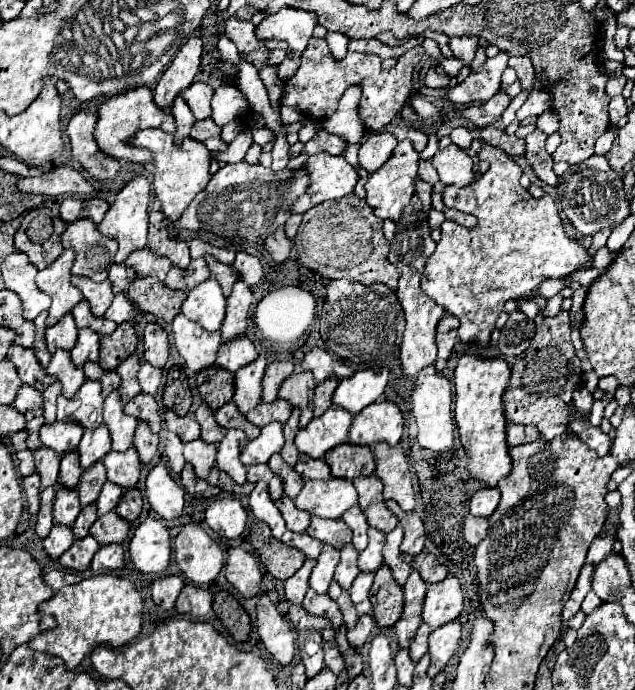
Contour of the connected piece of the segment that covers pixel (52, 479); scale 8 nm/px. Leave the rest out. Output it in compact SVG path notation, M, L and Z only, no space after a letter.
M40 447L38 451L34 451L34 459L36 459L36 471L38 471L40 479L42 479L40 491L44 491L46 487L56 485L58 471L60 471L58 455L54 455L54 451L50 451L48 447Z

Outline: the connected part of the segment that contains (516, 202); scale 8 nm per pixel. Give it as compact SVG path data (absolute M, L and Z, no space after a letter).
M484 143L478 157L490 161L490 169L482 177L478 175L474 185L464 189L446 187L442 193L446 207L468 211L470 215L478 217L478 225L468 231L458 227L456 223L446 221L442 225L442 239L438 241L436 251L428 259L422 273L424 293L460 321L458 339L462 343L480 343L480 337L490 337L496 327L496 319L504 311L504 303L508 299L530 297L536 291L538 283L550 277L564 277L572 271L592 267L592 255L588 253L588 249L566 235L558 215L558 207L550 195L534 199L530 193L522 195L522 187L514 191L514 161L502 149Z

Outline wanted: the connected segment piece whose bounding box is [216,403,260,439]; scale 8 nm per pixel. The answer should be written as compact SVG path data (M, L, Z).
M226 403L226 407L220 407L220 411L216 411L216 423L224 429L242 429L248 439L256 439L260 435L260 429L254 427L238 411L238 407L234 407L234 403Z

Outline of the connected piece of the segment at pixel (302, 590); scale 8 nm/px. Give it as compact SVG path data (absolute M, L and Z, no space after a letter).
M306 559L306 563L304 563L290 579L284 581L286 599L288 599L290 603L296 603L296 605L302 603L302 599L304 599L304 595L306 595L306 591L308 591L308 577L310 577L310 571L312 571L314 565L316 565L316 561Z

